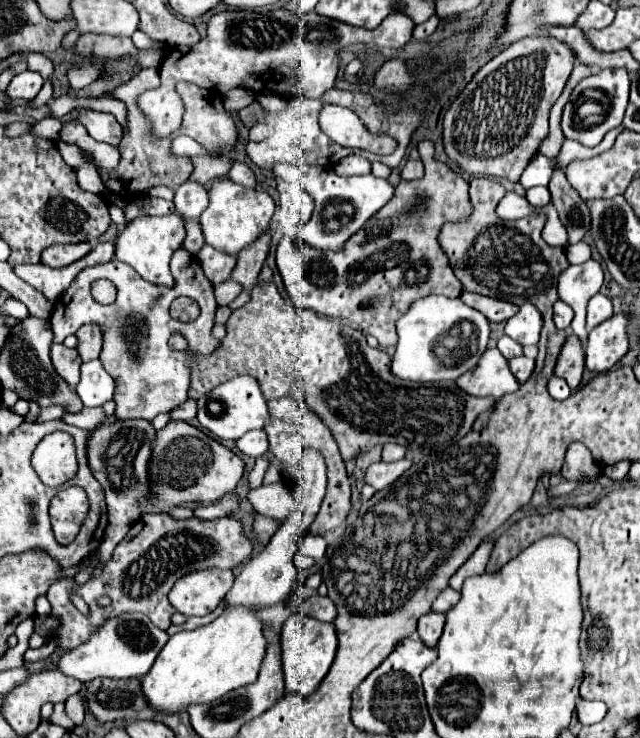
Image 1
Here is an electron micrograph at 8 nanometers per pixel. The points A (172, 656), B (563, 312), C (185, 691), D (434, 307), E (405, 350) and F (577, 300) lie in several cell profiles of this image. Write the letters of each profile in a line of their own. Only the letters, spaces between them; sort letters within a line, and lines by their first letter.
A C
B
D E
F

